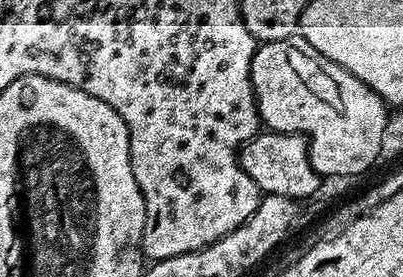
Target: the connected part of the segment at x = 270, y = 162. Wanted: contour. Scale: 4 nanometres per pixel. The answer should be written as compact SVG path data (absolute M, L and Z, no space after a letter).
M258 132L252 141L245 142L239 156L247 175L255 179L265 195L277 193L280 197L302 199L311 196L323 184L309 158L309 142L300 133Z

